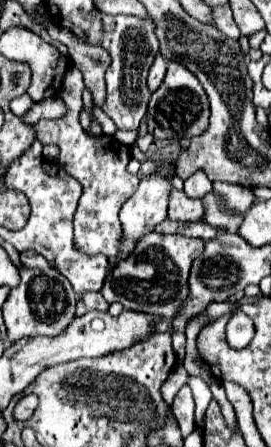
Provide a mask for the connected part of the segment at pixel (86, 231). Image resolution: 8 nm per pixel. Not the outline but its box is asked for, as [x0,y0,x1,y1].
[35,66,140,258]

